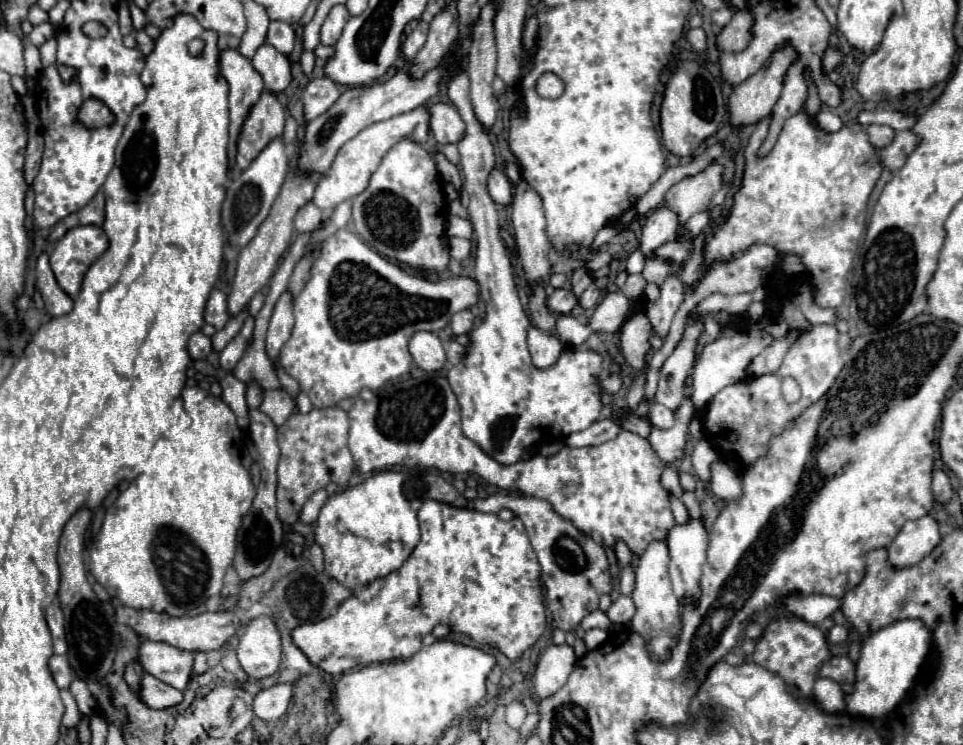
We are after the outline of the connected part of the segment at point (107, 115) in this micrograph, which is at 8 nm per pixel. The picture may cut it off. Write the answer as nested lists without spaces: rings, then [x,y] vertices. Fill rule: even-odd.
[[[96,99],[84,101],[82,109],[78,115],[86,115],[86,127],[100,127],[100,125],[110,125],[112,123],[112,113],[108,107]]]

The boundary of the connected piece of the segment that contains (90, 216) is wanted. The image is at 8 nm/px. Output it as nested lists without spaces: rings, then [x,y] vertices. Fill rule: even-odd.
[[[98,191],[94,195],[94,199],[82,207],[82,211],[76,211],[76,213],[70,213],[68,217],[62,219],[62,225],[66,229],[72,229],[72,227],[78,227],[78,225],[98,225],[102,227],[104,223],[104,193]]]

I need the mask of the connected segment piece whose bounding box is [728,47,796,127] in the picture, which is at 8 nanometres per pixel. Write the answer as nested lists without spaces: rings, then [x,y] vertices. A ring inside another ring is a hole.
[[[784,47],[778,53],[774,53],[774,57],[770,57],[756,75],[746,79],[742,85],[734,87],[734,91],[728,97],[728,109],[730,109],[730,123],[732,123],[732,127],[756,125],[760,119],[764,119],[764,117],[768,117],[772,113],[772,107],[778,101],[780,91],[782,91],[784,73],[792,65],[794,57],[796,57],[794,51],[790,47]]]

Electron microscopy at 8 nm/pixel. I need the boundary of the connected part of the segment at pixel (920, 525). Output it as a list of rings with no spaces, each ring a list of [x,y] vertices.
[[[930,515],[908,521],[898,533],[898,537],[888,545],[888,563],[894,569],[912,567],[920,563],[938,543],[938,523]]]

